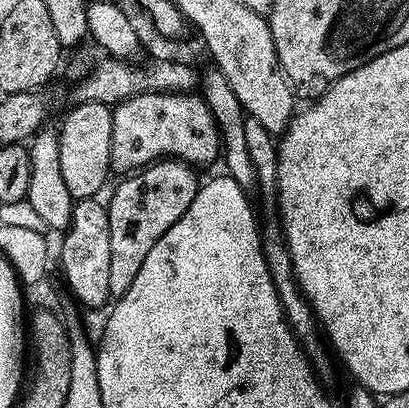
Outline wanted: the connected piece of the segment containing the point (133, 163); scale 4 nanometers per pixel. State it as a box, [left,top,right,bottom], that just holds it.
[111,91,217,171]

